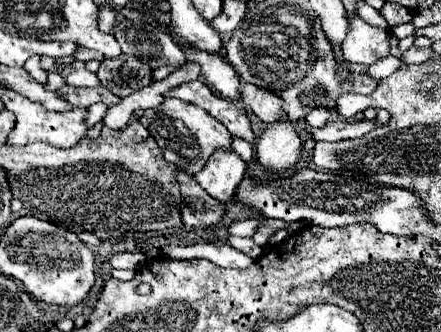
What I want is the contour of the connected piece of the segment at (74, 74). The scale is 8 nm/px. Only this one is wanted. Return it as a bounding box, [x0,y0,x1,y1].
[58,62,100,86]

